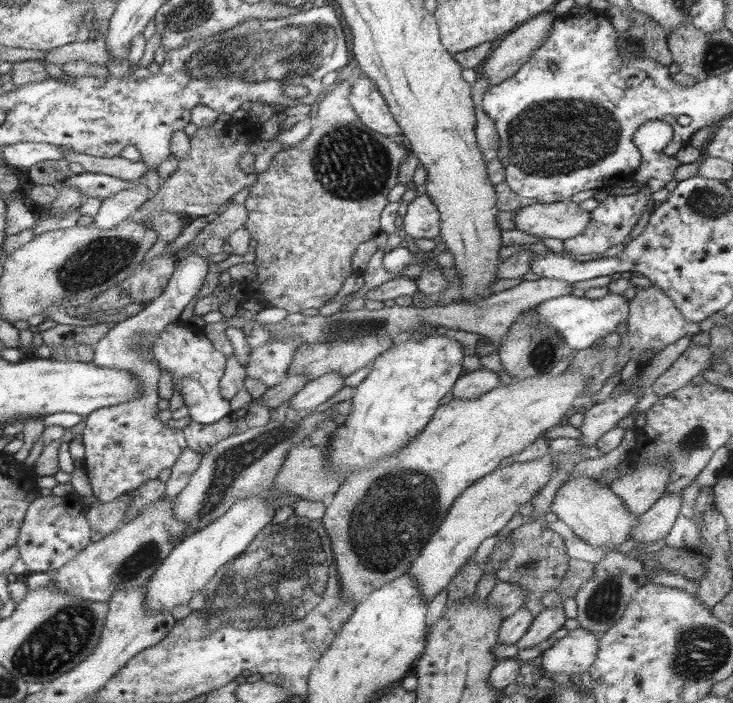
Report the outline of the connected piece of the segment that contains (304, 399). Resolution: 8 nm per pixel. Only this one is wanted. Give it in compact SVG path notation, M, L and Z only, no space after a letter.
M339 372L325 374L323 377L308 381L291 399L289 409L314 411L319 405L327 402L344 387L344 376Z

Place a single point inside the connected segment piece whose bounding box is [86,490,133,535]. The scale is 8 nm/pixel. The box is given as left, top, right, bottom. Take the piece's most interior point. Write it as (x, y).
(105, 517)

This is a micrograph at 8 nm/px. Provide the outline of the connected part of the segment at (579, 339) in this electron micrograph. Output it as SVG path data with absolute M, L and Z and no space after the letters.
M608 292L602 299L576 298L576 296L560 296L554 300L548 300L536 307L538 321L544 325L550 325L554 331L566 341L568 348L577 352L594 347L596 340L616 332L616 327L626 322L630 316L631 302L623 298L623 294Z

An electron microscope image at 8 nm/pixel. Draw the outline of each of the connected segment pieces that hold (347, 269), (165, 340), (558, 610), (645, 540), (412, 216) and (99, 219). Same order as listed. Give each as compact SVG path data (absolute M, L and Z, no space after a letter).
M348 76L346 81L343 81L338 86L333 86L328 89L328 94L320 102L318 106L318 112L314 118L313 127L311 128L311 133L302 141L298 142L294 146L289 146L286 149L282 149L278 152L275 157L268 165L266 171L262 173L256 173L257 179L256 182L249 187L249 194L245 201L245 207L248 211L248 218L245 224L245 229L251 234L251 239L256 240L258 245L253 251L256 253L256 259L254 260L254 266L258 268L256 271L256 277L250 282L239 282L242 288L242 292L245 294L245 300L256 300L262 308L280 308L285 309L288 313L301 313L306 309L317 309L326 304L328 300L332 300L344 280L348 276L352 276L352 266L350 266L350 258L352 254L356 252L358 244L370 240L377 232L380 232L380 212L384 210L384 206L388 204L388 192L390 188L394 188L398 184L398 164L404 162L404 154L408 156L408 150L404 150L404 144L396 144L394 140L390 140L385 134L377 133L375 130L372 130L368 127L362 119L359 117L359 114L355 111L354 107L350 103L351 96L351 84L352 79Z
M178 320L178 323L164 327L164 332L158 334L150 346L150 353L161 370L170 372L173 388L182 394L192 421L214 424L232 412L230 402L221 395L219 385L225 373L226 358L204 334L198 334L194 328L190 328L190 324Z
M562 604L554 608L544 608L534 617L528 632L515 645L519 650L544 645L544 640L550 638L556 630L560 630L564 622L566 616Z
M683 490L666 492L646 513L639 516L639 525L631 530L631 537L628 537L628 541L641 542L646 545L656 541L663 542L680 514L682 495Z
M417 195L403 217L404 230L409 240L432 239L442 233L442 215L428 195Z
M139 181L116 196L105 198L94 217L94 226L102 229L114 228L136 212L141 204L148 200L148 187Z

